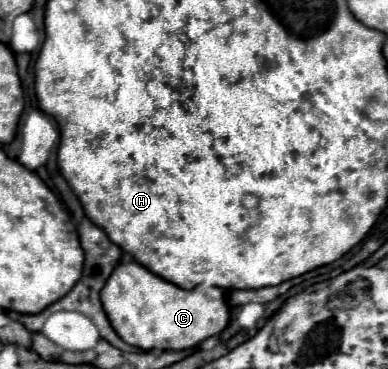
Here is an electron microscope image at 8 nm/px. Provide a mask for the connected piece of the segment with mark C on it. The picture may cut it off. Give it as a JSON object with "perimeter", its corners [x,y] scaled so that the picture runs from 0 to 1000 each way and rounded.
{"perimeter":[[[330,710],[330,715],[304,715],[299,737],[289,737],[289,748],[278,753],[278,770],[263,780],[258,791],[263,802],[263,824],[268,840],[278,846],[278,862],[289,873],[289,883],[299,889],[304,911],[366,949],[479,949],[495,943],[505,932],[515,932],[521,921],[567,905],[588,873],[593,873],[593,829],[582,818],[582,797],[572,780],[562,775],[526,775],[510,770],[495,786],[474,786],[402,743],[392,743],[381,726],[371,726],[356,710]]]}

